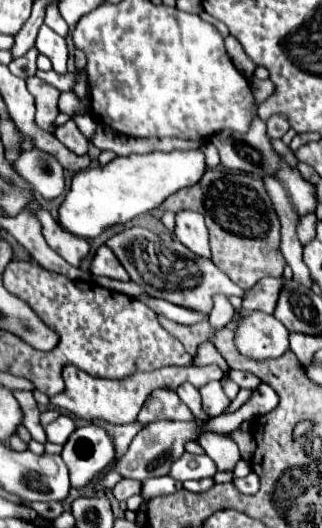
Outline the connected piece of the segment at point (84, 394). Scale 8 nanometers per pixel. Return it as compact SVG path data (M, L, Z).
M67 365L63 369L63 381L65 381L65 389L57 395L53 395L49 401L55 407L61 407L67 413L73 413L75 417L85 419L87 423L93 423L95 419L103 419L109 421L113 425L125 425L125 423L133 423L137 419L137 413L141 411L143 403L147 401L149 393L153 393L153 389L177 389L177 385L181 383L191 383L195 389L201 389L203 385L207 385L209 381L221 379L223 373L217 365L205 365L205 367L165 367L159 371L151 371L151 373L135 373L123 379L101 379L101 377L91 377L89 373Z

